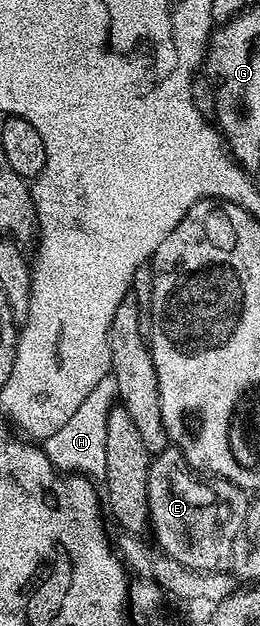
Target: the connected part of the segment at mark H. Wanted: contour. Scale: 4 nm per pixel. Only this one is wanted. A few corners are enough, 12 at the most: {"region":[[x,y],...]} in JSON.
{"region":[[117,379],[97,381],[52,437],[46,455],[63,473],[104,480],[106,422]]}

